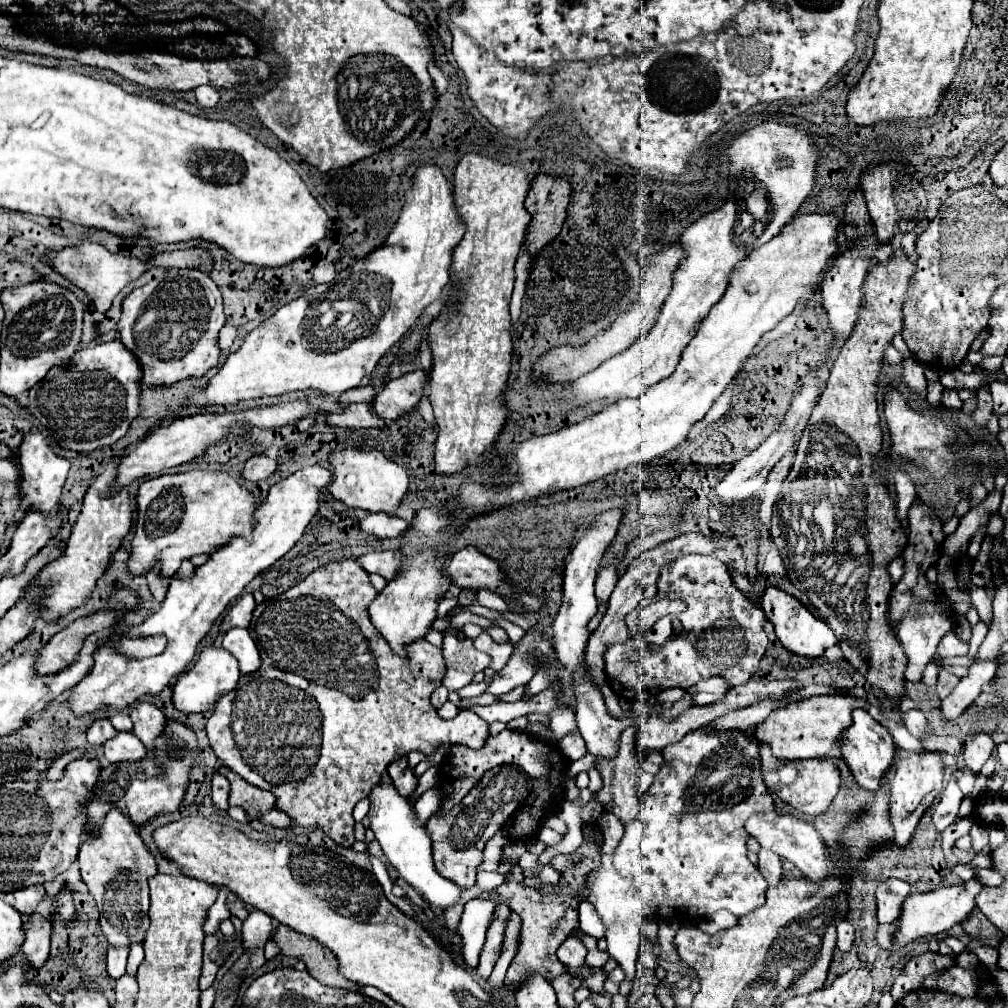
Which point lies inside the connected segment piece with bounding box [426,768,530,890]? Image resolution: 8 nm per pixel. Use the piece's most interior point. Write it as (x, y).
(458, 838)

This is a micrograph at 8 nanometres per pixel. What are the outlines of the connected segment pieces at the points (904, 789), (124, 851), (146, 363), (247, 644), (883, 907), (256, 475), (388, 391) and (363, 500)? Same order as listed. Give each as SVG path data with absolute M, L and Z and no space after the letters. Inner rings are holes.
M936 752L912 754L908 760L898 760L896 770L890 774L890 822L894 826L894 842L898 848L906 848L910 838L928 810L928 806L944 790L944 764Z
M116 808L110 810L102 828L98 830L98 836L90 838L80 846L78 864L84 884L98 904L100 928L108 944L114 948L130 948L136 942L142 944L150 926L148 880L158 874L158 868L154 856L138 836L136 826Z
M174 268L124 298L116 340L134 352L142 368L144 386L172 386L180 380L202 378L218 364L218 332L224 322L222 296L210 276L194 268Z
M232 628L222 636L222 646L230 650L230 654L240 662L240 672L242 674L252 674L260 668L260 652L250 638L248 630L244 628Z
M890 878L876 888L876 920L878 924L890 924L898 918L904 898L910 894L910 884Z
M256 454L244 462L244 468L240 474L244 480L260 482L260 480L272 476L274 470L276 470L276 460L268 458L266 454Z
M410 372L400 378L392 378L374 396L372 410L384 420L396 420L402 414L412 412L422 398L422 372Z
M334 448L328 454L328 462L334 470L328 492L346 506L390 514L394 508L400 506L402 498L408 492L406 468L394 464L376 448Z

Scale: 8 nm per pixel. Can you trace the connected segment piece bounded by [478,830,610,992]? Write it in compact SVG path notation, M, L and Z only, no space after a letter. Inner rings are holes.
M590 830L584 832L584 842L580 844L580 848L576 850L578 856L582 856L582 860L574 866L568 866L562 876L560 882L556 884L552 894L542 894L534 888L528 888L522 884L522 868L520 866L512 866L512 870L508 872L506 880L490 894L490 892L482 892L478 898L482 900L490 900L492 896L498 896L498 904L508 904L512 912L520 914L522 918L522 932L520 932L520 946L518 946L518 954L514 956L506 980L504 980L504 988L506 990L516 990L518 984L522 984L530 974L538 974L542 978L546 978L548 982L560 974L564 974L564 964L558 960L556 956L556 948L568 938L568 936L578 935L588 953L585 964L592 968L603 968L604 964L609 960L610 956L607 951L597 949L597 939L580 932L580 922L578 922L578 904L582 900L586 900L586 876L590 876L592 870L596 870L600 866L600 844L594 842L590 836Z

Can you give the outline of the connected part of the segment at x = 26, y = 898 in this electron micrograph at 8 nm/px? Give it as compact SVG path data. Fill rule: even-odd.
M32 886L32 888L22 888L22 890L16 890L16 892L2 894L2 900L8 902L10 906L14 906L20 914L30 916L30 914L36 912L36 906L44 898L44 894L46 894L44 886Z

